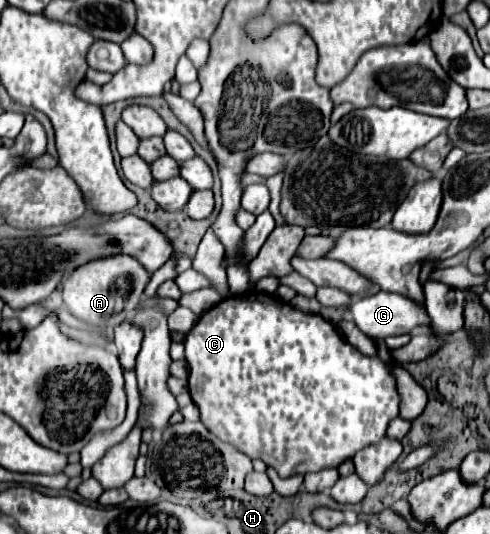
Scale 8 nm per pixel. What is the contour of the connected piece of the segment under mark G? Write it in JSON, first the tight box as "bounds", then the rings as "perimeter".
{"bounds":[351,292,429,338],"perimeter":[[[377,292],[373,296],[365,296],[361,300],[355,300],[351,306],[353,322],[357,328],[367,334],[369,338],[387,338],[387,336],[397,336],[397,334],[411,334],[415,328],[429,328],[429,316],[425,312],[423,304],[413,304],[409,302],[407,296],[397,296],[393,292]]]}

